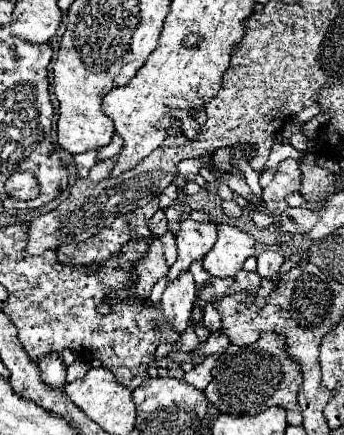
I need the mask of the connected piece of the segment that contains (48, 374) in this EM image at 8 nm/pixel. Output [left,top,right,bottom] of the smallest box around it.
[39,354,65,388]

